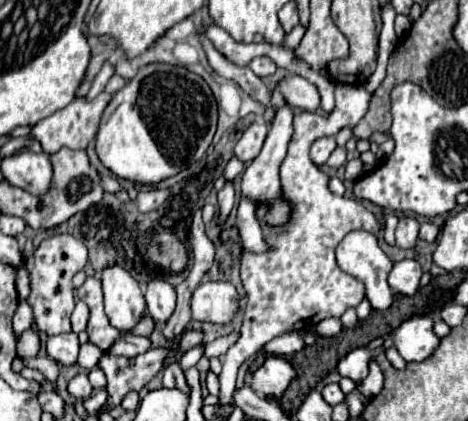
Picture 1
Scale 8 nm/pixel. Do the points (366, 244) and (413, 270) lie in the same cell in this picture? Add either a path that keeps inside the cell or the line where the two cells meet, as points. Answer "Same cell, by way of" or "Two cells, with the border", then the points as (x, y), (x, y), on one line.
Two cells, with the border (394, 263), (391, 273), (388, 277), (388, 283), (391, 287), (391, 290), (394, 292), (395, 296)

